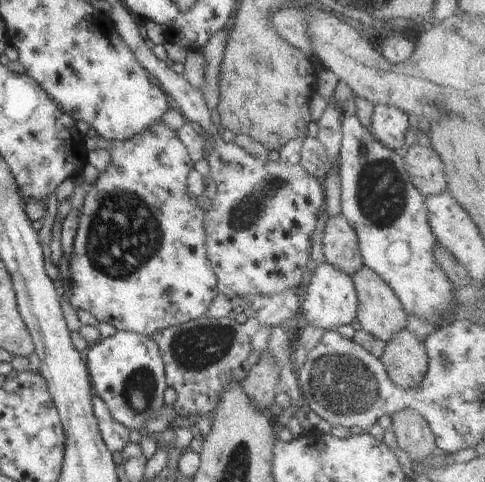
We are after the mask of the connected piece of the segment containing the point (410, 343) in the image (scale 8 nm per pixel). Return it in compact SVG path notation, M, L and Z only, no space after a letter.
M408 328L396 332L386 343L380 362L388 378L400 388L416 388L428 370L425 345Z

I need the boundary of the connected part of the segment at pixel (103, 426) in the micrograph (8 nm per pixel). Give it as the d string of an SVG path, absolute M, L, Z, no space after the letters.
M96 394L92 396L92 408L94 408L94 416L96 416L98 420L100 436L102 436L104 444L106 444L106 448L110 450L115 458L118 458L121 450L124 450L126 444L129 442L128 428L124 428L124 424L118 424L118 422L110 416L106 404L104 404L100 396Z

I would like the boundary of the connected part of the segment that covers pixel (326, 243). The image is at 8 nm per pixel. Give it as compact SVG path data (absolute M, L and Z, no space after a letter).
M342 215L330 216L322 236L322 250L328 263L350 277L363 266L358 236Z

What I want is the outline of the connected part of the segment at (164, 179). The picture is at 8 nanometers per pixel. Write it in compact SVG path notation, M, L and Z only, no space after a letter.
M162 120L146 128L144 132L132 136L128 140L110 139L106 142L106 150L110 154L110 165L104 172L99 172L98 180L92 188L88 188L84 206L81 208L78 220L78 228L74 236L73 252L68 256L67 278L70 279L70 297L68 302L75 311L86 310L96 320L108 322L117 331L132 331L150 338L155 332L173 327L178 324L192 322L204 316L208 312L210 303L219 293L216 288L216 274L208 256L206 256L206 232L204 232L205 211L197 203L196 198L188 190L187 178L190 171L194 169L195 161L190 158L186 147L180 142L177 132L166 126Z

